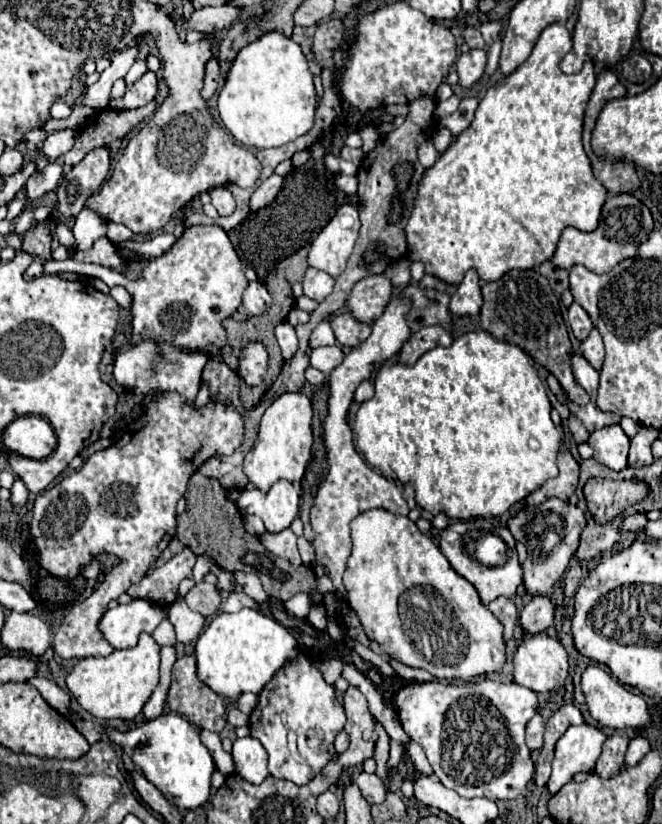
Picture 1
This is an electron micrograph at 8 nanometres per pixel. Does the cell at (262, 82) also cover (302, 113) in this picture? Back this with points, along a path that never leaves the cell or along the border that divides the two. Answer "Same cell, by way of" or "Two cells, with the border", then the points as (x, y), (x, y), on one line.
Same cell, by way of (280, 102)

